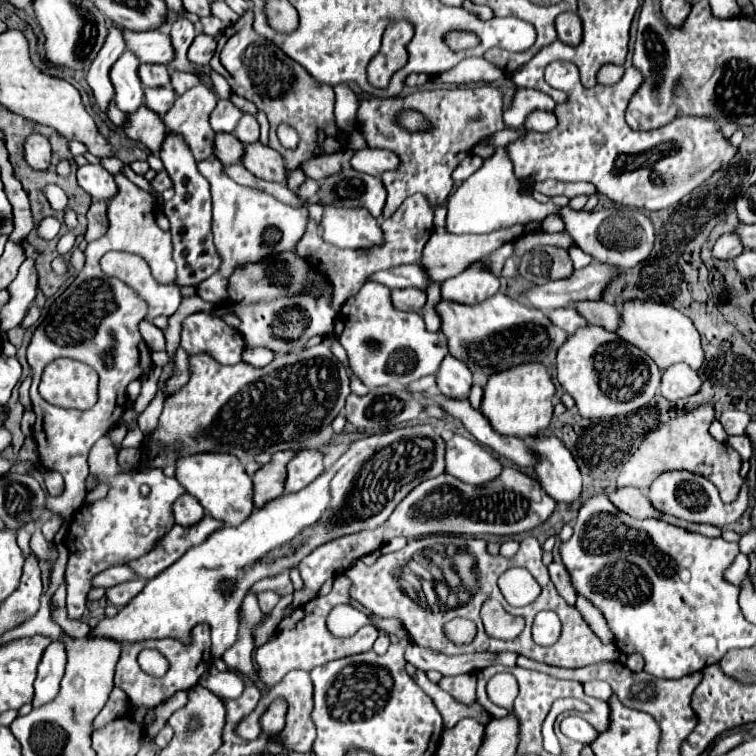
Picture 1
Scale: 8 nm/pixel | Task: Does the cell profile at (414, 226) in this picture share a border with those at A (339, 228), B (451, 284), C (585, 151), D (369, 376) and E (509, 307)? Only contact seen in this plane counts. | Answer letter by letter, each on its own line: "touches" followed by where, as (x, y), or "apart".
A: touches (352, 248)
B: apart
C: apart
D: touches (352, 296)
E: apart

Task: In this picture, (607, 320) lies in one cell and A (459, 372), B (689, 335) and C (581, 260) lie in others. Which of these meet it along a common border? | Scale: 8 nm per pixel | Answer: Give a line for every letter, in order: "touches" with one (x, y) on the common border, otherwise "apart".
A: apart
B: touches (620, 318)
C: apart

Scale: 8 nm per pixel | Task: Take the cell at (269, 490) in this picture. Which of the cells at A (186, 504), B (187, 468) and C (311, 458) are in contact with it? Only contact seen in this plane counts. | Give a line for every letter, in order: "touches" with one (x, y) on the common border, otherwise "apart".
A: apart
B: touches (253, 491)
C: touches (287, 473)

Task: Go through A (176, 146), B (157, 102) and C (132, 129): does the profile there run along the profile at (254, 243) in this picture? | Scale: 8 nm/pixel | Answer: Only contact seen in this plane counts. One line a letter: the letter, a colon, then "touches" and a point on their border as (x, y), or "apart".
A: touches (211, 224)
B: apart
C: apart

